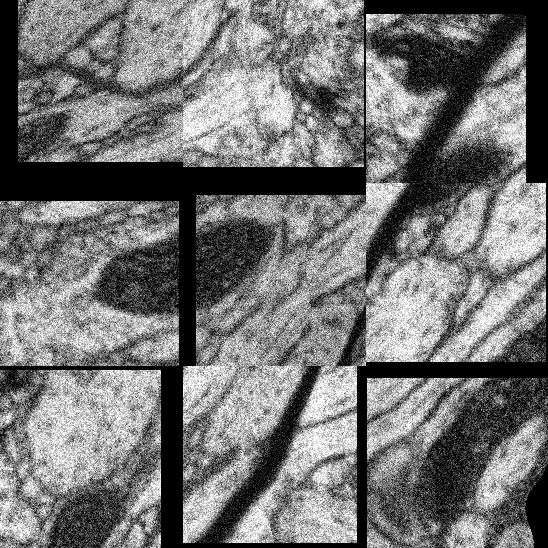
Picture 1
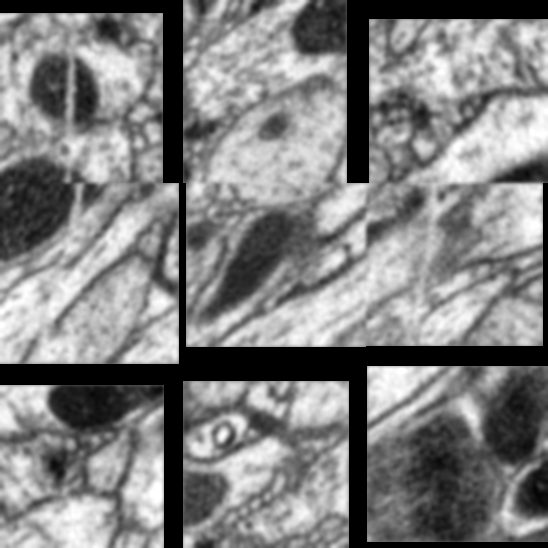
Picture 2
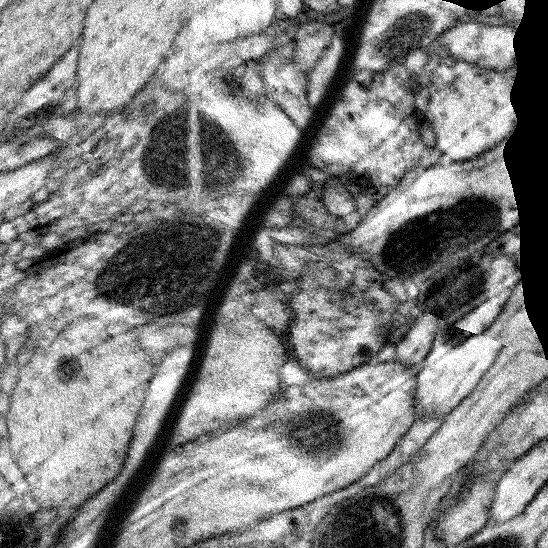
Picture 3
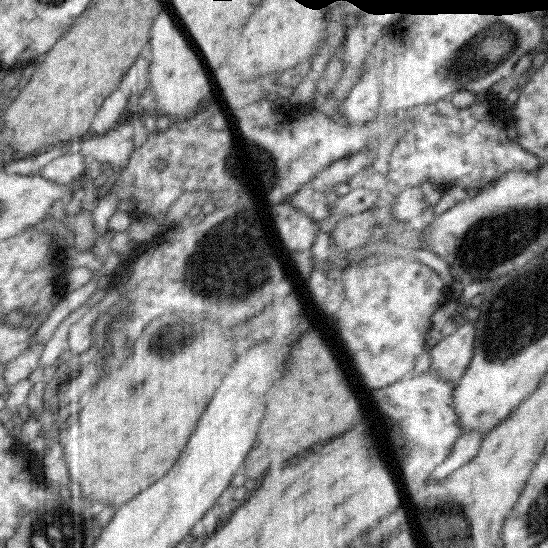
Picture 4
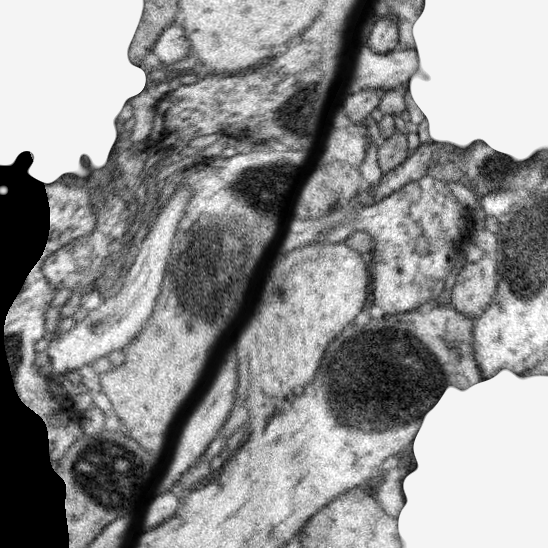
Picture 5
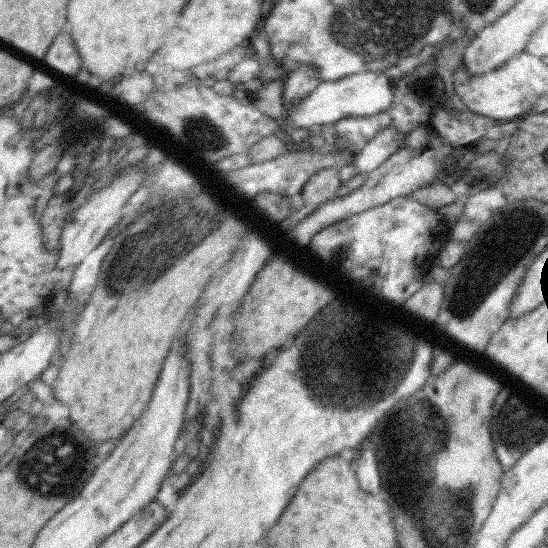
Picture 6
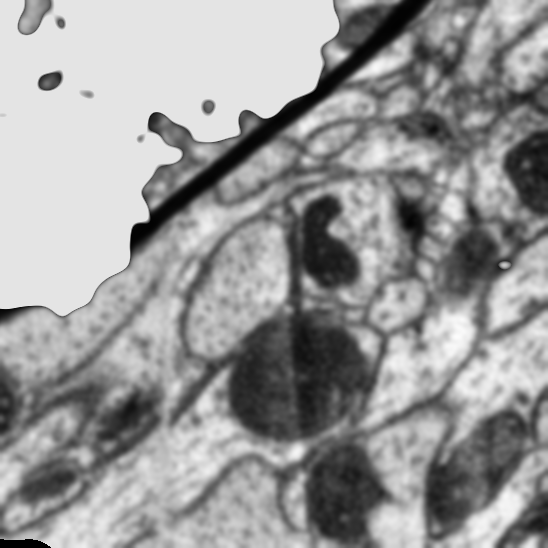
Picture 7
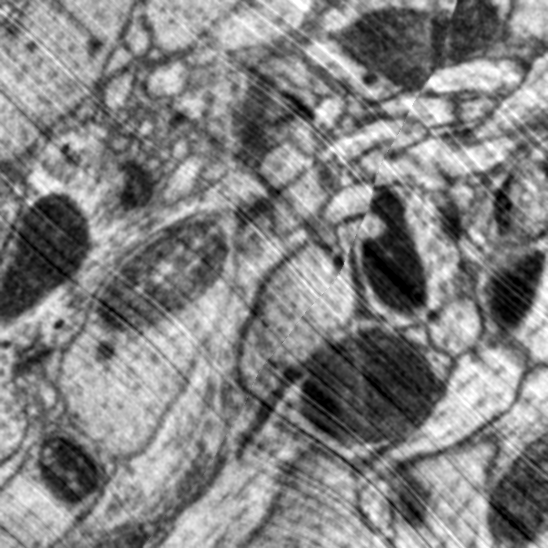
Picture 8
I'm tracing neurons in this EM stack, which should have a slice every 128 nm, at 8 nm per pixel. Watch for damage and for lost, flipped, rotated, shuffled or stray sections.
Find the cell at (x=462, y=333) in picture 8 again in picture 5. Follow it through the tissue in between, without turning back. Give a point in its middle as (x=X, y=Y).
(x=478, y=285)

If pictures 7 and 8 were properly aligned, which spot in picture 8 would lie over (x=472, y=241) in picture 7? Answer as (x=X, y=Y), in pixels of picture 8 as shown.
(x=502, y=231)

